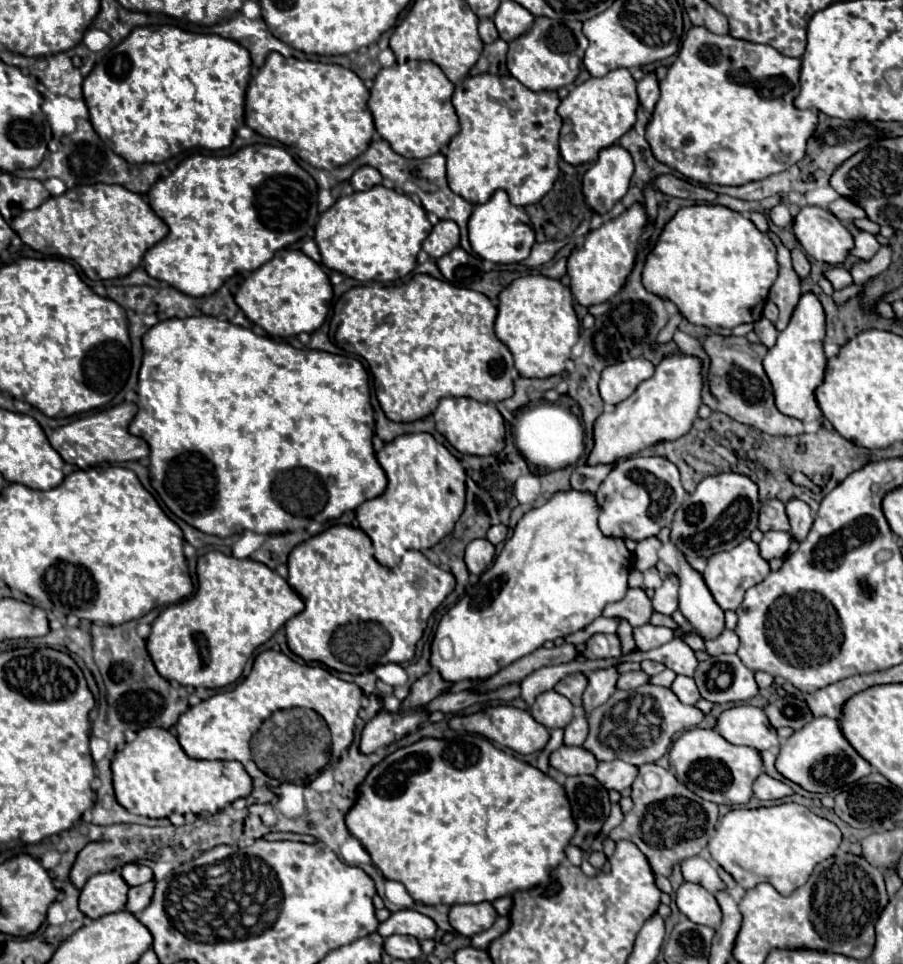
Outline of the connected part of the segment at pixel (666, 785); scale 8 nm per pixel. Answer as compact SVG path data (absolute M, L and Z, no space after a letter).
M657 764L639 766L639 774L631 786L631 798L631 812L625 814L623 824L611 830L609 836L615 842L633 842L647 856L653 872L661 876L669 876L671 868L681 860L701 854L719 820L719 806L715 802L701 800L687 786L679 784L669 770Z

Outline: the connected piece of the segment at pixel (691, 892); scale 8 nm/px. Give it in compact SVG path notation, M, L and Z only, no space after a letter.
M683 882L675 892L677 908L695 924L703 924L709 928L719 928L721 924L721 908L711 892L707 892L699 884Z

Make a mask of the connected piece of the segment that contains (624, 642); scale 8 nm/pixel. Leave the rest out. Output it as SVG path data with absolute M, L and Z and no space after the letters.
M619 620L619 628L617 634L621 638L621 646L623 646L623 654L629 654L635 650L635 642L633 642L633 628L627 620Z

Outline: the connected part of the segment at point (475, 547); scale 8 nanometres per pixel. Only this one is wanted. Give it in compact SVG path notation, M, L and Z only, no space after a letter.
M481 538L481 540L473 540L467 550L465 550L465 564L467 564L467 570L475 576L479 576L491 562L493 562L493 556L495 556L495 546Z

